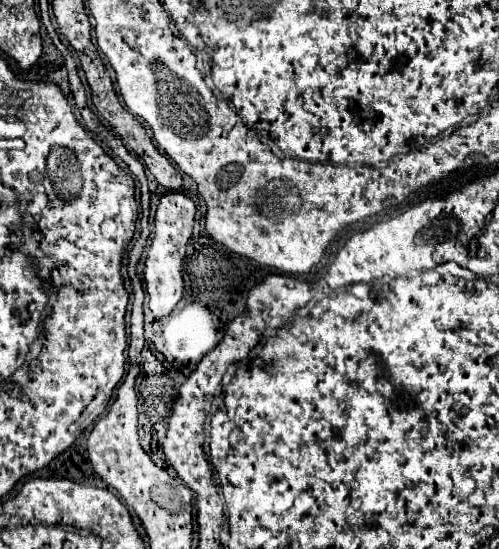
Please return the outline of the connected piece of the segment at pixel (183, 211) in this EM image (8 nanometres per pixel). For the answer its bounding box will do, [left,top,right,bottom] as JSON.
[143,192,195,318]

